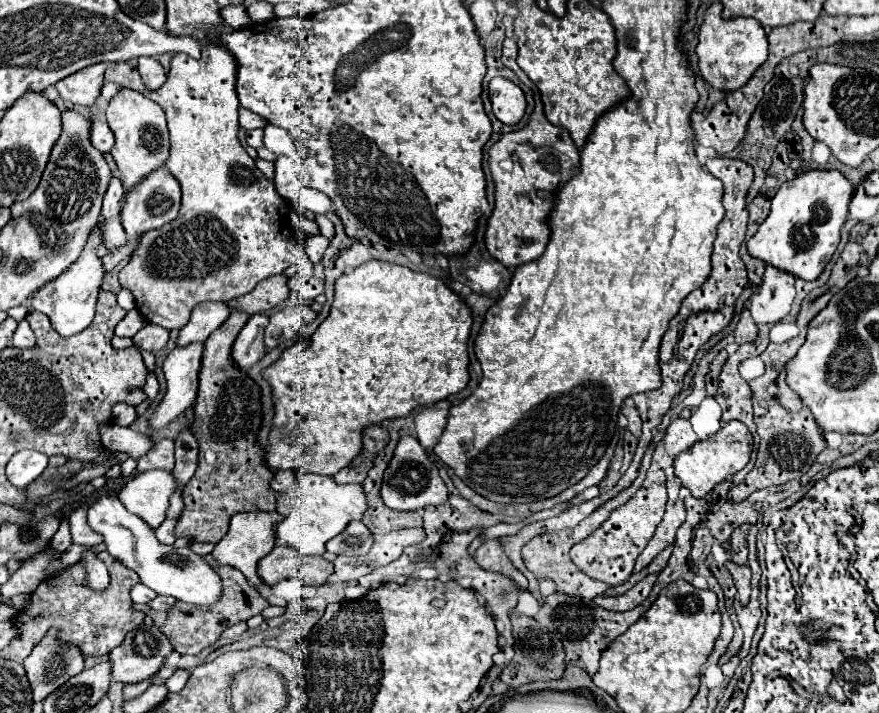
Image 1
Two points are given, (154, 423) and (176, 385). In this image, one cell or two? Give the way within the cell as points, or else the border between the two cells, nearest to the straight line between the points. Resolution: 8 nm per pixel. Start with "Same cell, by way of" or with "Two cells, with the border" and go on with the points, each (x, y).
Same cell, by way of (173, 406)

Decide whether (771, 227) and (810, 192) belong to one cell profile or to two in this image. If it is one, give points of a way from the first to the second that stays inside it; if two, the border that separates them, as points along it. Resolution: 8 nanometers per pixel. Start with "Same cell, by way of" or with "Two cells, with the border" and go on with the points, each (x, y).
Same cell, by way of (791, 207)

